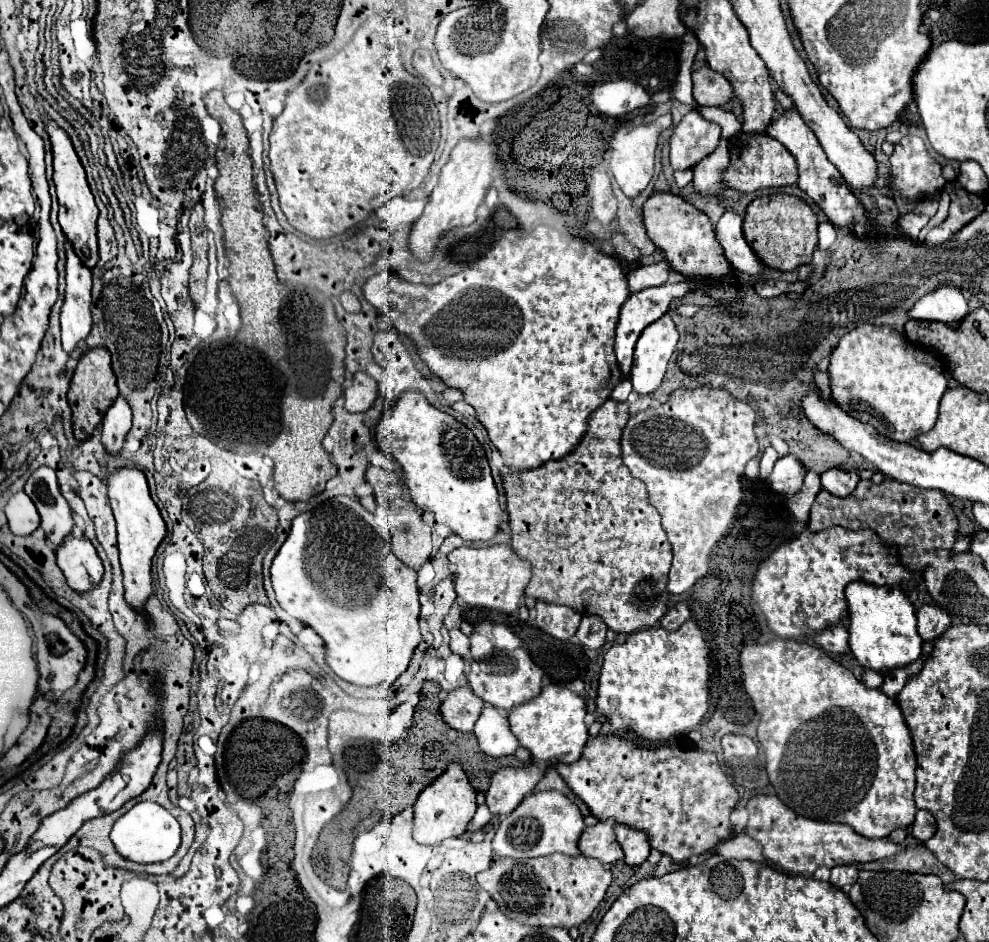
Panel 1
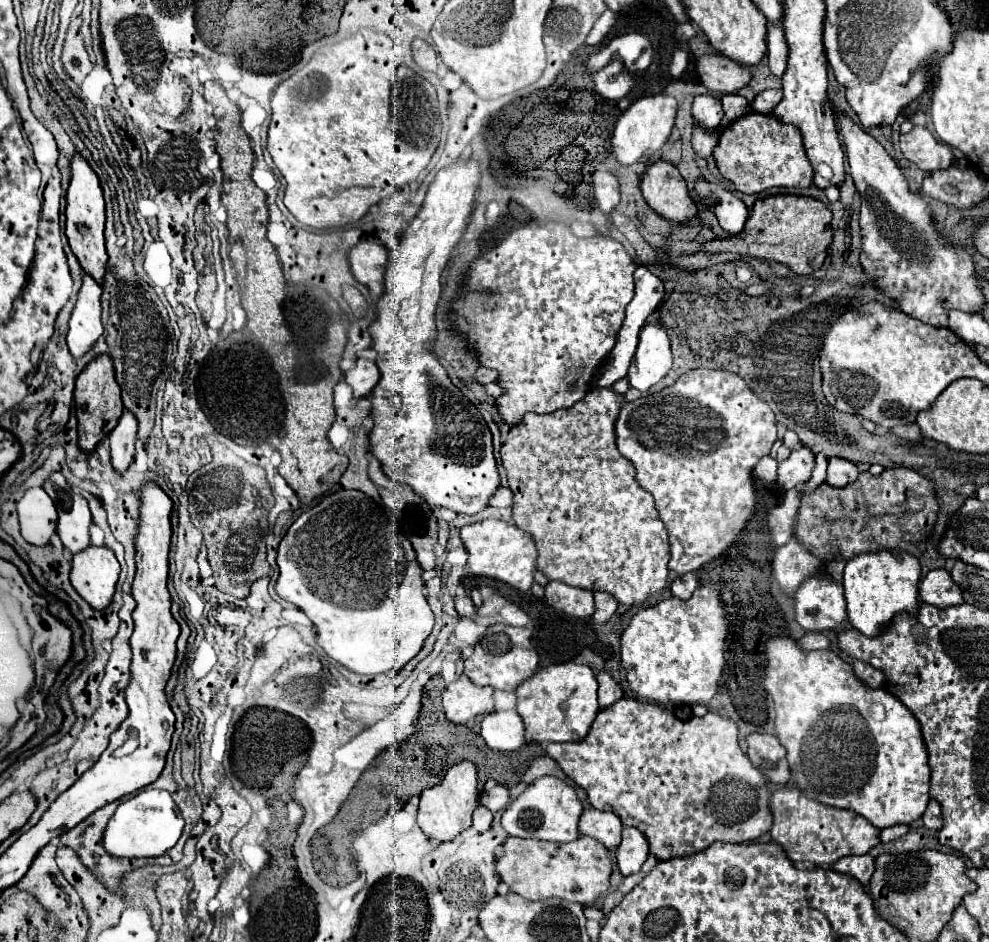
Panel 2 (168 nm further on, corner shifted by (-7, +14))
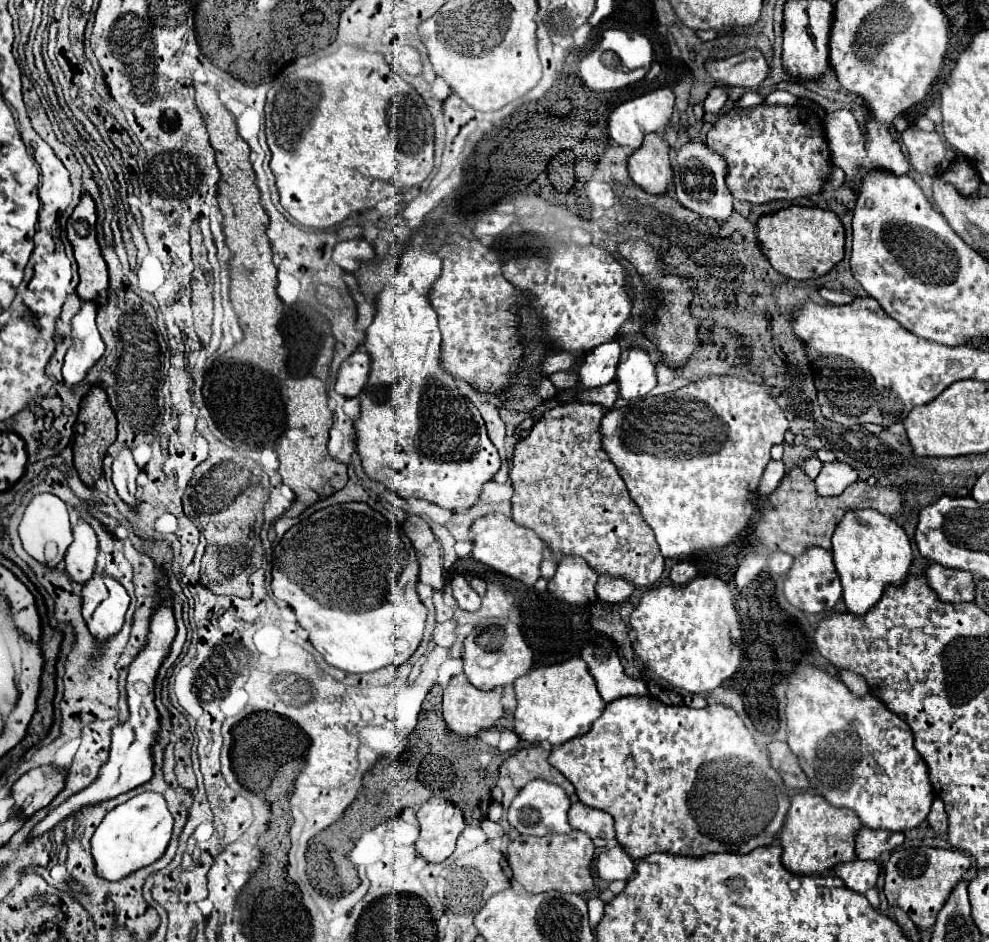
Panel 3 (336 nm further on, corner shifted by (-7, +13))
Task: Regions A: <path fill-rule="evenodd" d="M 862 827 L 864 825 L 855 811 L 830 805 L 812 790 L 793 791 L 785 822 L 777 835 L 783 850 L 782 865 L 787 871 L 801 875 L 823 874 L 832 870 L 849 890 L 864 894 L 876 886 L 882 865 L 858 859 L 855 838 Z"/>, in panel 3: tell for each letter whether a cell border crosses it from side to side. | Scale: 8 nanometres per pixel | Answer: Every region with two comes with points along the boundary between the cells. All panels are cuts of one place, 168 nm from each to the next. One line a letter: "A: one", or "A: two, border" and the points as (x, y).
A: two, border (857, 858), (839, 862), (832, 870)

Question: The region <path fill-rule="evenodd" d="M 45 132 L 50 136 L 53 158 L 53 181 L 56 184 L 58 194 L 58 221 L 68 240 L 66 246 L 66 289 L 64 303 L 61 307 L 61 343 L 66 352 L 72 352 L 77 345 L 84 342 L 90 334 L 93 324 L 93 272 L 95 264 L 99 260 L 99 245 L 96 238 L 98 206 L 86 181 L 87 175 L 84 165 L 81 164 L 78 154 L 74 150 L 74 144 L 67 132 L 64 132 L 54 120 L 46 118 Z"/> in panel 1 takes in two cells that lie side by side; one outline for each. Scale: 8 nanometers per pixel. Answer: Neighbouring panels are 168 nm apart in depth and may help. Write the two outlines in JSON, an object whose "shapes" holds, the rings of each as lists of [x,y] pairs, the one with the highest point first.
{"shapes":[[[[46,118],[45,132],[50,136],[52,143],[53,158],[53,181],[56,184],[58,194],[58,221],[68,241],[72,242],[76,255],[84,261],[89,268],[94,268],[99,260],[99,245],[96,238],[97,219],[99,216],[98,206],[94,202],[95,198],[86,181],[87,175],[84,165],[81,164],[78,154],[74,150],[74,144],[67,132],[64,132],[54,120]]],[[[67,241],[66,246],[66,289],[64,303],[61,307],[60,322],[61,322],[61,343],[62,348],[66,352],[72,352],[77,348],[77,345],[84,342],[90,334],[93,324],[93,272],[91,268],[84,264],[84,261],[76,255],[73,244]]]]}

